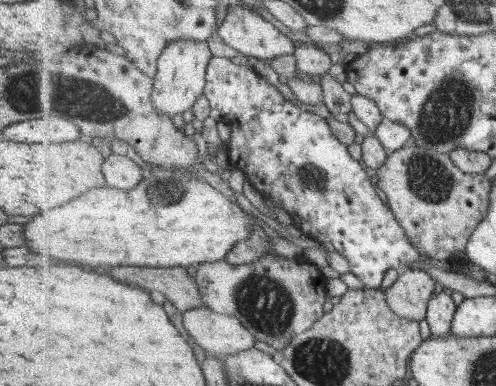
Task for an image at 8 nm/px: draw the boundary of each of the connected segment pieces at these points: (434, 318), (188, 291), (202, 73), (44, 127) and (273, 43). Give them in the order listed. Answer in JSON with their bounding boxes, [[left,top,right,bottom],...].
[[425,290,457,337],[117,266,202,314],[151,41,212,116],[3,118,79,142],[217,5,297,62]]

